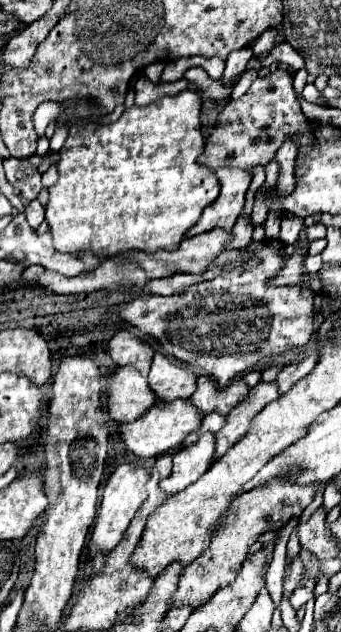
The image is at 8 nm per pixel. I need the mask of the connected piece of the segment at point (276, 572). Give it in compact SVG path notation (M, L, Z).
M299 516L292 517L281 530L282 535L275 545L273 559L266 575L266 588L269 591L276 608L278 608L283 597L282 587L285 574L286 546L298 520Z

